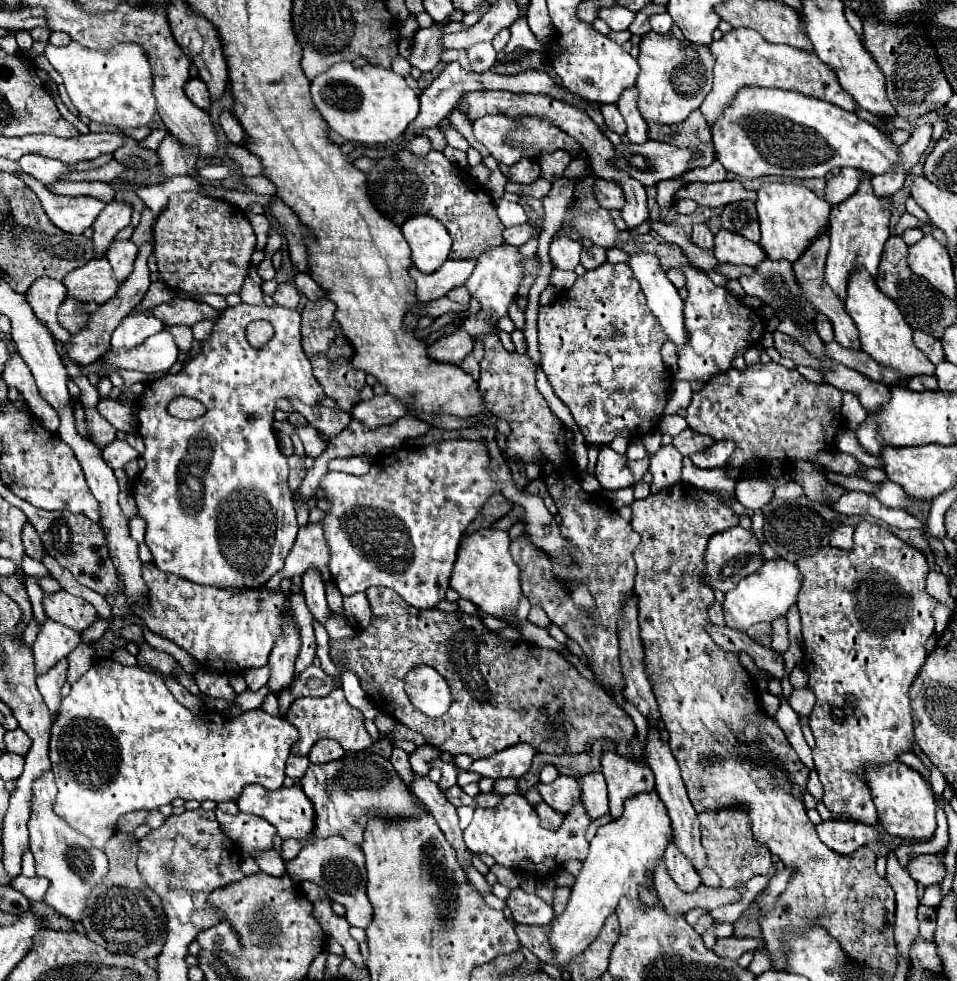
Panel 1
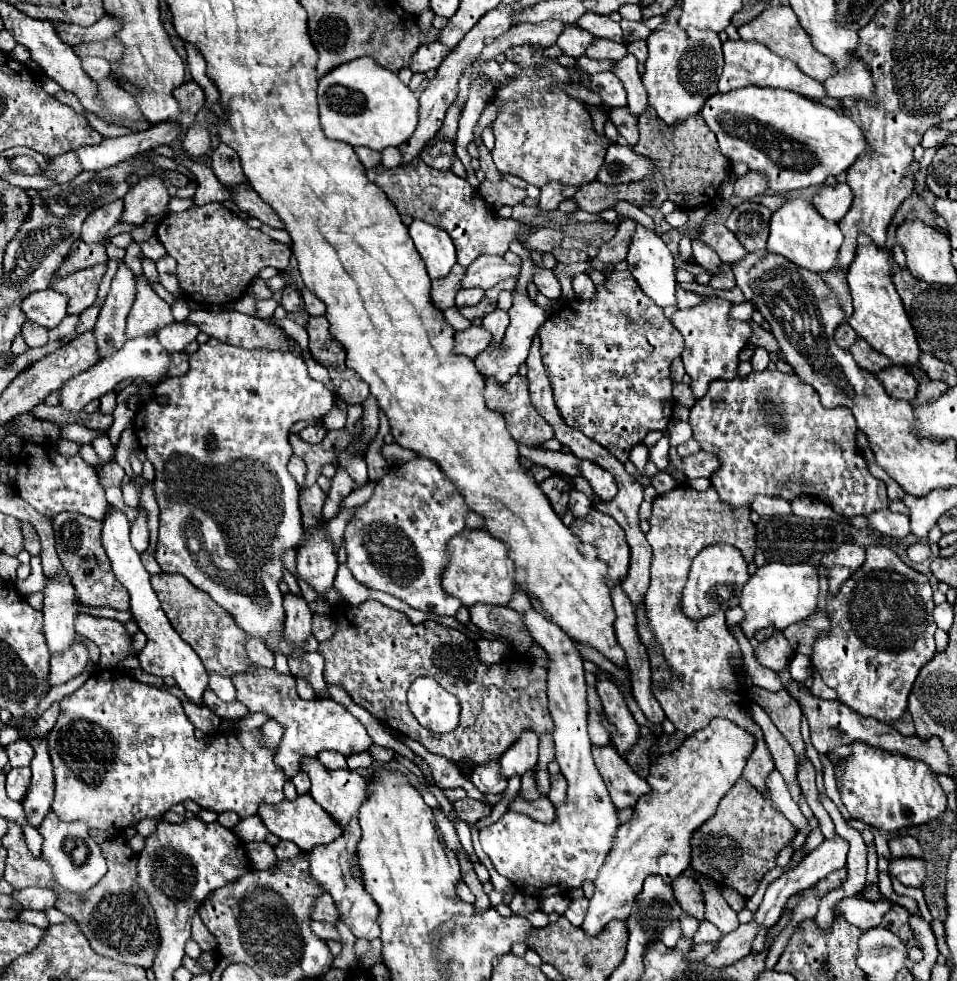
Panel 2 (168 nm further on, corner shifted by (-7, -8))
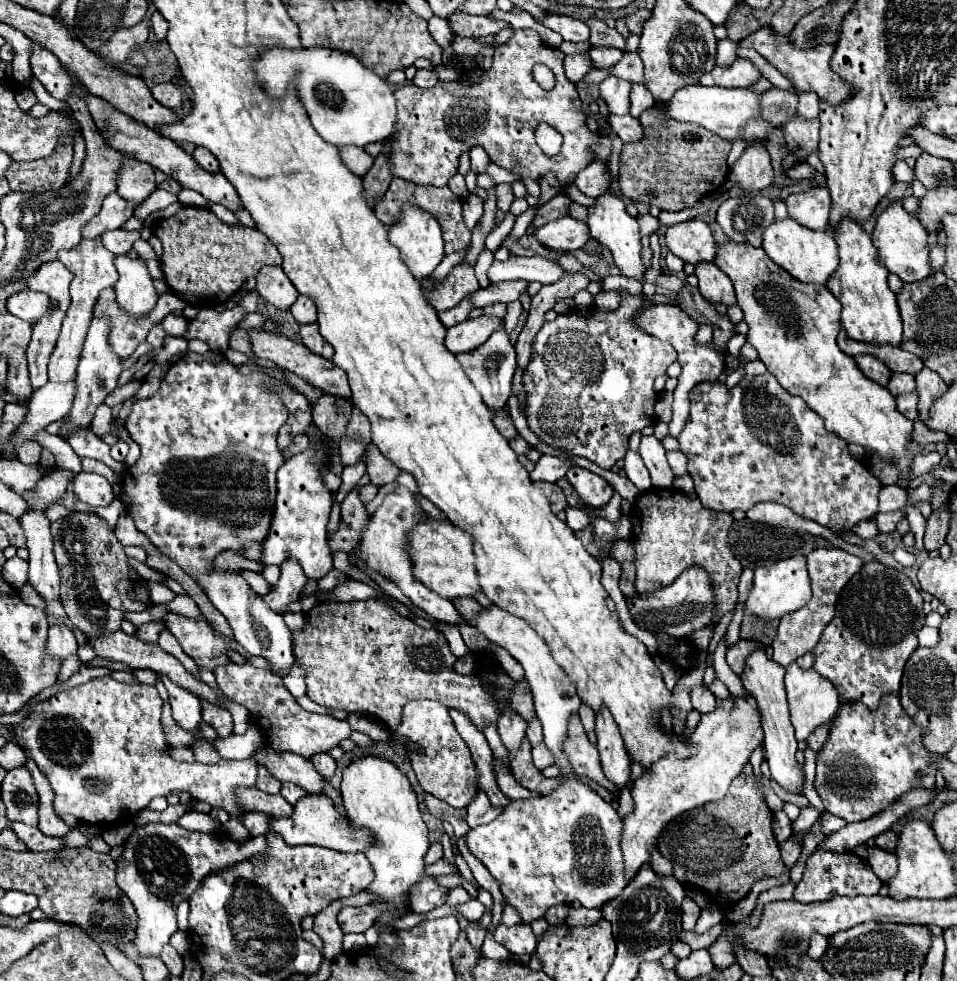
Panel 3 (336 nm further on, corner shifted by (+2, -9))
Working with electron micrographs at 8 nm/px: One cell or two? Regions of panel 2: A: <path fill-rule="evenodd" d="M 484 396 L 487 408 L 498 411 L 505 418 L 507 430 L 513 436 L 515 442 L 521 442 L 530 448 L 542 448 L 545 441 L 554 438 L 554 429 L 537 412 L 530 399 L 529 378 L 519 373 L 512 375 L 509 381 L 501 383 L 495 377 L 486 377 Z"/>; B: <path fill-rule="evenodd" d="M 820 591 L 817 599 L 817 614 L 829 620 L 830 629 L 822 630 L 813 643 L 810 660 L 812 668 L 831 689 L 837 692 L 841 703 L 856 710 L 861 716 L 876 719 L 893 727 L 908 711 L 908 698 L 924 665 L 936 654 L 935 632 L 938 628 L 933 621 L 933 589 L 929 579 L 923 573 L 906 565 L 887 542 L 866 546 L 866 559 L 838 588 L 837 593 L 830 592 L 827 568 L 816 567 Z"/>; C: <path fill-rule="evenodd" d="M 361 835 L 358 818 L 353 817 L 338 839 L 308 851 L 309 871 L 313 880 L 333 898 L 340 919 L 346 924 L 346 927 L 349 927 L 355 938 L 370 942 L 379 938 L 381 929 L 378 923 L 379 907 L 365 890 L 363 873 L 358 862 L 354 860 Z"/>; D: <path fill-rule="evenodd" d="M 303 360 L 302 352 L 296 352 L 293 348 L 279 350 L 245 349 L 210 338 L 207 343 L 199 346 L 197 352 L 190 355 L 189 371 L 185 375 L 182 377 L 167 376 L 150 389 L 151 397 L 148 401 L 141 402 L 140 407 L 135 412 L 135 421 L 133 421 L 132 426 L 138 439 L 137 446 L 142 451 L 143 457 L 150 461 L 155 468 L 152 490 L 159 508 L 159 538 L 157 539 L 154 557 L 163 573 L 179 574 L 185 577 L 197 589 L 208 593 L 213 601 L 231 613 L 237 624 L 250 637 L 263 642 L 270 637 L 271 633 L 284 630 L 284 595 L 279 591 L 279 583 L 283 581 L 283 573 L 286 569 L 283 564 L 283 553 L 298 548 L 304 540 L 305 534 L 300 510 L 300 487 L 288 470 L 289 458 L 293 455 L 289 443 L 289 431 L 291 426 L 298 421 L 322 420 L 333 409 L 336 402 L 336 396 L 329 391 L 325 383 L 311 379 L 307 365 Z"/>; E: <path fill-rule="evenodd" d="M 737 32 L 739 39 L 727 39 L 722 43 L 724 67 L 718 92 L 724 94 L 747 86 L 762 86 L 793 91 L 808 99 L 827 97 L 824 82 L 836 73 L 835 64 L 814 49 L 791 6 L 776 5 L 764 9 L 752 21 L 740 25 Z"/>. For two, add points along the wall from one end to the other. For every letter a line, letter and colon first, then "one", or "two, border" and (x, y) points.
A: one
B: one
C: one
D: one
E: two, border (739, 38), (756, 40), (764, 44), (777, 55), (789, 58), (806, 75), (823, 82)

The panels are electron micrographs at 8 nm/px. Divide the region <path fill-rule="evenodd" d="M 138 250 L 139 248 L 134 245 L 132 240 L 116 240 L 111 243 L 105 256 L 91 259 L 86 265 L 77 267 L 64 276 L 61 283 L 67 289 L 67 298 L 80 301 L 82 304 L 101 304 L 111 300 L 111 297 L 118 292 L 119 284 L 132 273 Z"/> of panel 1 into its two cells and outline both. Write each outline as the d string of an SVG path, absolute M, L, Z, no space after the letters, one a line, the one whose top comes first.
M116 240L105 253L115 281L121 284L130 276L139 248L132 240Z
M105 256L91 259L73 269L61 280L67 289L67 298L86 303L104 303L118 292L119 283L111 272L111 265Z

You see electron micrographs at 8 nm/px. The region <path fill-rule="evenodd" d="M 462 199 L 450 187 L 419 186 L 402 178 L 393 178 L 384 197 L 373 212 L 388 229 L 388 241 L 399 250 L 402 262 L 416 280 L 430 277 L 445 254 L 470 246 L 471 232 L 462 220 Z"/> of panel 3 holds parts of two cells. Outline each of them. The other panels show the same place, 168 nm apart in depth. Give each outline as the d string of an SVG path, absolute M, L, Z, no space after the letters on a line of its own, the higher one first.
M393 178L384 197L377 201L376 207L373 207L373 212L376 218L388 227L398 221L405 205L416 205L427 210L427 213L432 214L441 226L445 254L452 254L469 247L471 243L471 232L462 220L462 203L462 199L453 193L448 185L446 187L419 186L402 178Z
M405 205L398 221L388 229L388 241L399 250L402 262L416 280L423 281L430 277L433 270L442 262L445 256L444 241L442 239L441 226L436 218L427 210L416 205Z

